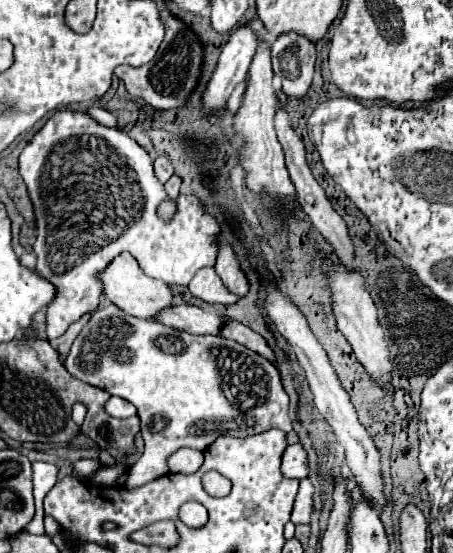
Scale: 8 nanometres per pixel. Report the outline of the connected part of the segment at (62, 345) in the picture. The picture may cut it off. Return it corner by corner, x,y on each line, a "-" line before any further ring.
84,314
78,322
74,322
60,338
56,338
56,340
52,340
50,344
52,344
52,348
54,350
58,350
60,352
60,358
64,358
66,356
66,352
68,352
68,348
70,348
70,344
74,342
74,338
80,334
80,330
88,324
88,320
90,320
90,314

